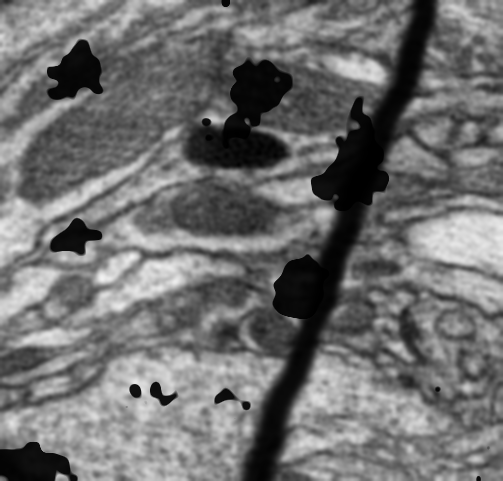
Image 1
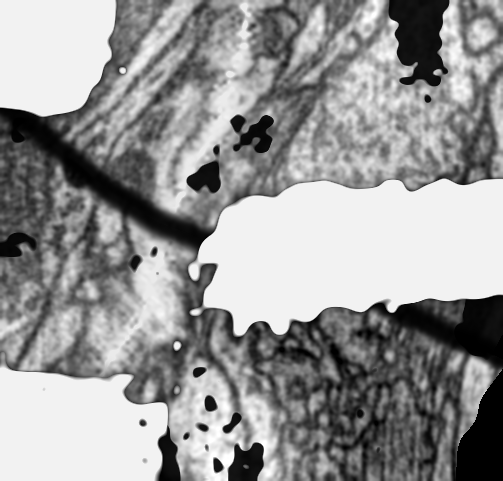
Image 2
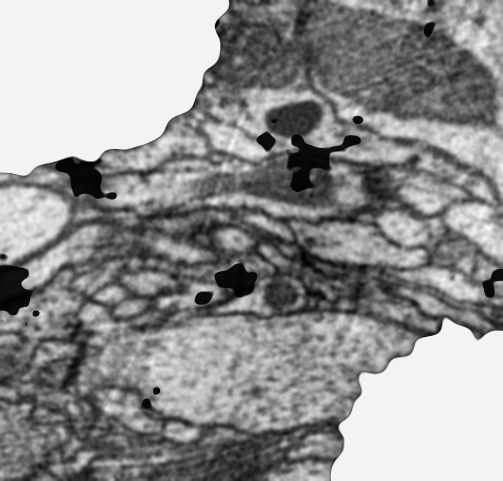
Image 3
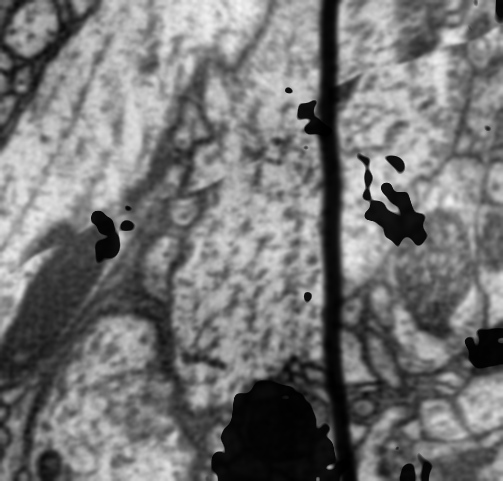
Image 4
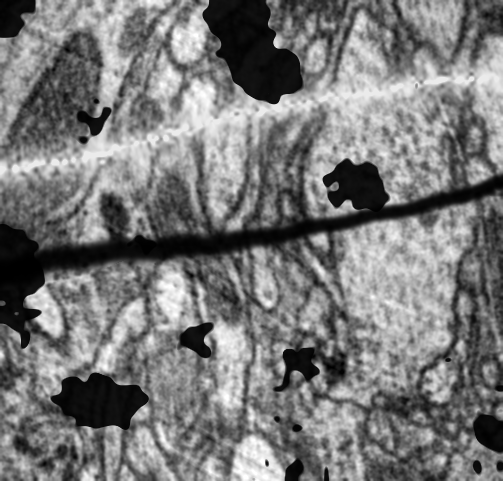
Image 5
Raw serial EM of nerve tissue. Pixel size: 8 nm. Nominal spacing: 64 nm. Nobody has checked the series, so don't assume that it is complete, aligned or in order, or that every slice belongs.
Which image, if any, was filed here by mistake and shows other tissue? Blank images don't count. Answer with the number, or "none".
4

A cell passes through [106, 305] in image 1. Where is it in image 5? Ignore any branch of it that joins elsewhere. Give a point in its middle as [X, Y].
[224, 155]

